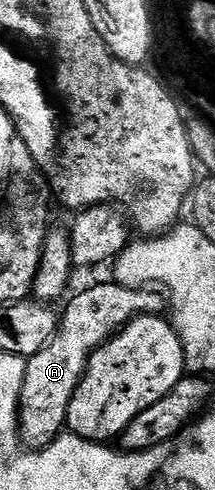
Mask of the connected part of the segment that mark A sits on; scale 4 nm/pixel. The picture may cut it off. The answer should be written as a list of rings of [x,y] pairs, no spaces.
[[[114,280],[81,291],[61,310],[53,340],[49,340],[41,352],[27,359],[19,397],[19,437],[22,445],[39,450],[64,433],[69,400],[73,400],[73,392],[83,378],[89,355],[108,342],[112,334],[122,330],[132,318],[141,314],[162,315],[164,310],[165,298],[158,289],[120,286]]]

